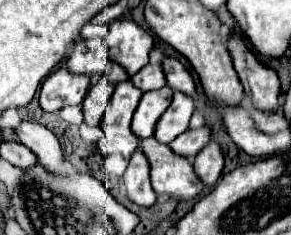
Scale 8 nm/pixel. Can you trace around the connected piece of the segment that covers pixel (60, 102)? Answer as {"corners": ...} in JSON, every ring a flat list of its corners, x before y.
{"corners":[[56,69,46,77,40,89,40,107,48,113,68,105,80,105,90,85,90,77,72,75,68,69]]}

